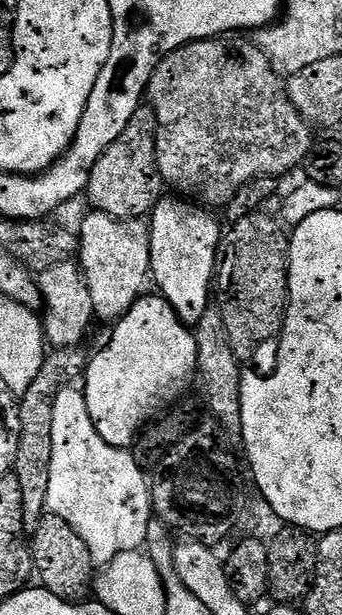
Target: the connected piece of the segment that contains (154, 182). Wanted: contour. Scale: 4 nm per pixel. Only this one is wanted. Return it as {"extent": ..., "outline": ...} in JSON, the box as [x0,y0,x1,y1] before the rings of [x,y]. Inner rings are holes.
{"extent":[87,104,163,219],"outline":[[[143,104],[123,128],[119,140],[99,156],[89,174],[87,199],[94,211],[113,218],[144,219],[152,215],[153,206],[163,197],[163,183],[157,172],[157,121],[153,107]]]}

